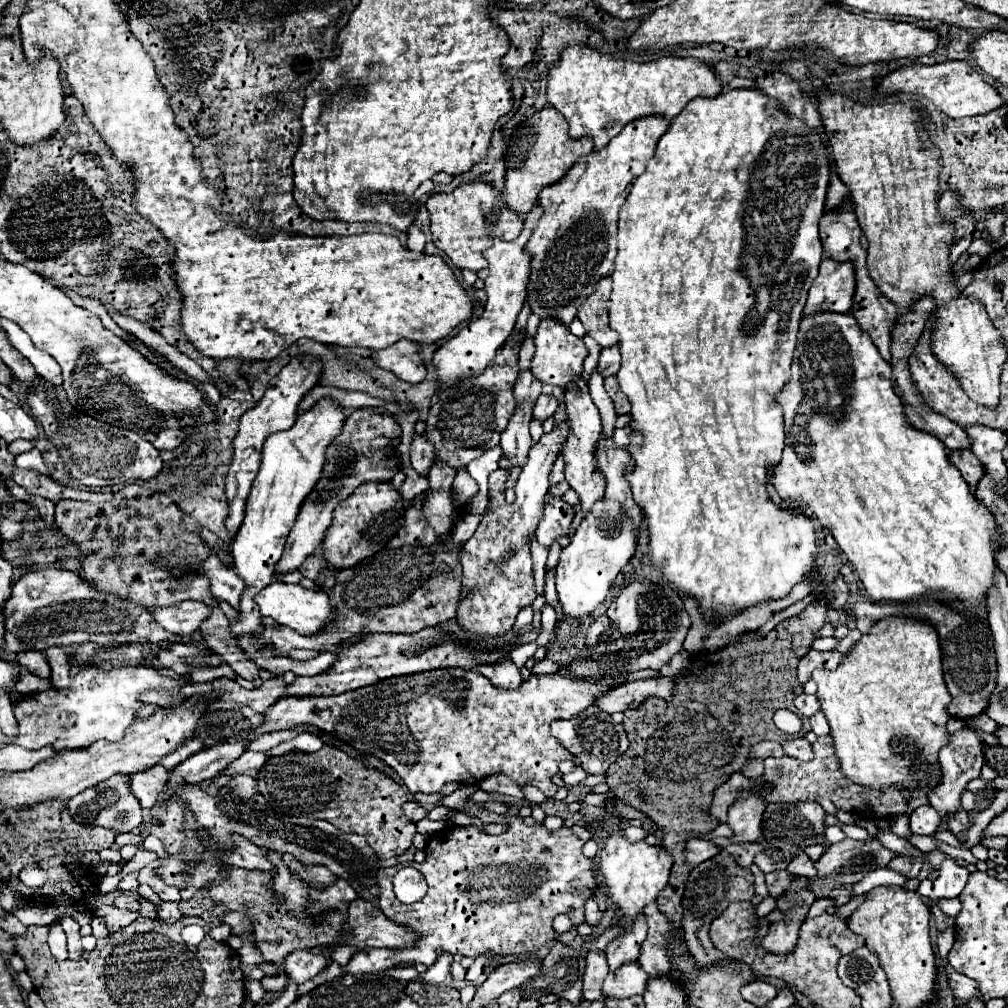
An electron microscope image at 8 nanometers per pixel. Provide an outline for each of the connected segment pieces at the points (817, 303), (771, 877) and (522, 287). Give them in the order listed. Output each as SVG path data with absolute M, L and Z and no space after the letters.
M832 258L822 260L820 274L808 292L804 316L820 310L850 312L854 290L856 276L852 262L836 262Z
M774 870L770 874L766 874L766 886L768 886L768 892L778 898L782 894L782 888L786 888L786 884L790 884L792 880L792 874L788 870Z
M540 204L534 206L528 214L526 214L526 224L524 230L520 232L520 236L512 242L502 242L496 240L486 252L484 258L488 260L488 268L490 268L490 276L486 278L486 292L488 292L488 302L484 308L484 314L478 320L472 320L468 326L464 326L454 338L450 338L436 354L434 354L434 366L438 370L440 376L440 384L456 384L458 380L466 378L466 376L476 376L478 372L482 372L482 368L486 368L486 364L496 356L496 350L504 344L504 340L512 334L516 318L520 314L520 308L526 300L526 286L530 280L530 268L532 268L532 258L530 254L526 254L526 242L534 230L534 226L538 224L542 216L542 208Z

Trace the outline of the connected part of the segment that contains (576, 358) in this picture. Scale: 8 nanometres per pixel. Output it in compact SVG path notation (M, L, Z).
M544 318L538 326L538 332L534 336L536 342L536 354L532 358L532 372L542 380L542 384L552 386L566 386L576 372L582 372L582 362L588 356L588 350L584 346L584 340L574 336L568 326L564 326L558 318Z

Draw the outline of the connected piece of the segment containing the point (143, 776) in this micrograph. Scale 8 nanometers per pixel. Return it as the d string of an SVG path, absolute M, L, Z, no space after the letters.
M158 764L144 772L132 774L130 780L132 780L132 792L140 800L142 808L150 810L158 802L160 792L164 792L164 786L168 784L168 770L162 764Z

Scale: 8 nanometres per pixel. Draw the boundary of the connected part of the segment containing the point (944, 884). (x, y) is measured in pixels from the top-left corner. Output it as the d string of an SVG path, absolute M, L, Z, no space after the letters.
M952 858L942 862L940 876L934 880L932 894L928 896L932 902L932 914L934 914L938 932L946 930L946 914L938 908L938 902L944 898L958 898L960 892L964 890L964 886L968 884L968 876L970 876L968 868L956 866L956 862Z

